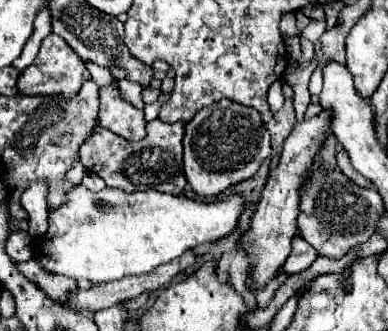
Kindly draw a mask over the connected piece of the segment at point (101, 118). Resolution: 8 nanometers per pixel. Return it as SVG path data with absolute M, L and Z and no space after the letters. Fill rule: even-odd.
M114 84L100 88L98 124L106 126L114 134L118 134L118 136L122 136L124 140L130 140L130 142L138 142L138 140L142 140L142 136L146 136L144 110L138 110L132 104L124 102L116 94Z

